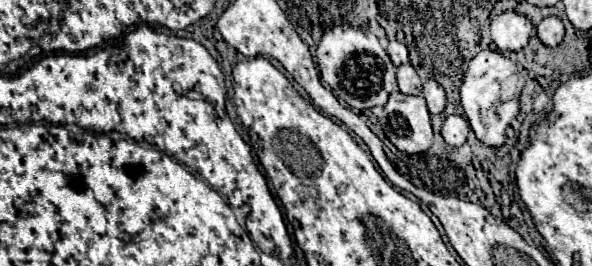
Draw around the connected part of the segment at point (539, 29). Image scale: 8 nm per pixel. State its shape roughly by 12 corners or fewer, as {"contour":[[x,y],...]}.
{"contour":[[556,16],[536,26],[536,36],[548,48],[564,38],[564,24]]}

